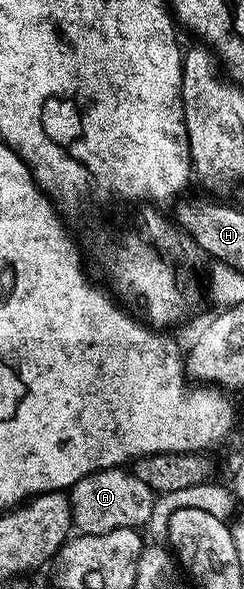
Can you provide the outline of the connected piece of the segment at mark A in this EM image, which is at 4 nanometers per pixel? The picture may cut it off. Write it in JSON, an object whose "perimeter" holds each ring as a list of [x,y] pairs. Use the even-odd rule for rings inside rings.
{"perimeter":[[[124,467],[103,469],[86,475],[70,490],[72,523],[80,533],[102,535],[115,529],[139,530],[152,517],[157,498],[152,489]]]}

